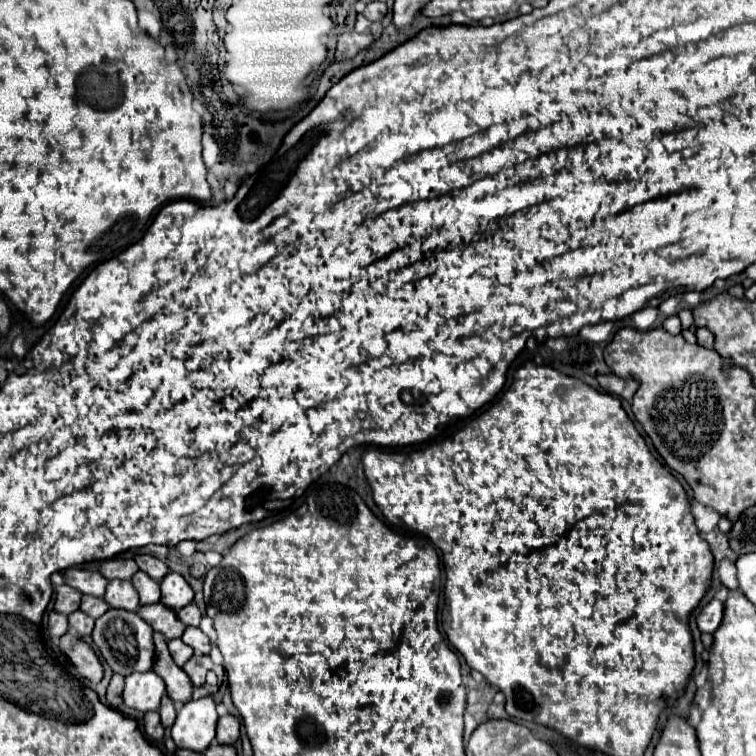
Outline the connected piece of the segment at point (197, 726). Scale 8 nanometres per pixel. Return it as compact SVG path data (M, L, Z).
M211 696L189 700L177 712L177 720L171 726L171 738L177 744L177 748L203 754L211 744L211 740L215 738L217 718L219 716Z

